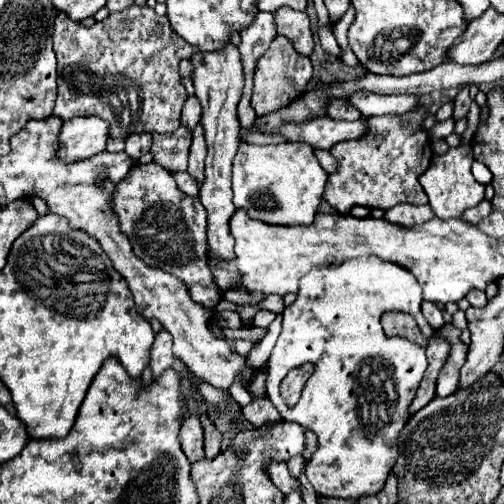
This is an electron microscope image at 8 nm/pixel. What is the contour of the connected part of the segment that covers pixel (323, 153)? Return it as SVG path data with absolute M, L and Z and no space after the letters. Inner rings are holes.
M314 150L314 156L318 158L320 166L326 170L326 172L336 172L336 160L332 158L332 154L328 150Z

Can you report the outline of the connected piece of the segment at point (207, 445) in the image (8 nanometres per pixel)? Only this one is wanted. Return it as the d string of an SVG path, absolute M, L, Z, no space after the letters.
M200 416L202 420L202 428L204 428L204 452L206 458L212 460L216 454L220 454L220 446L222 446L222 434L216 430L216 426L210 422L208 416Z

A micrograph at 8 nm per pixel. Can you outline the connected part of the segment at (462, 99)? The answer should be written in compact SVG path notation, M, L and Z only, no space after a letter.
M464 86L456 98L454 98L454 118L460 120L460 118L466 117L468 110L470 110L472 99L470 97L470 92L468 92L468 86Z

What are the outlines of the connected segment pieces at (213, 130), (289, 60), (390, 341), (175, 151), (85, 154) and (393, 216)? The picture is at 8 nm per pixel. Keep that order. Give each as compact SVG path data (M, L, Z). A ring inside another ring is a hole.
M228 42L220 52L200 52L192 56L194 64L194 76L192 82L196 86L196 96L202 104L202 120L200 124L206 130L206 170L204 170L204 182L200 186L200 202L208 210L208 256L210 256L210 268L216 284L220 286L220 292L226 292L232 288L232 284L238 280L236 272L224 272L216 268L216 260L224 258L230 260L234 254L234 240L230 236L228 220L236 212L236 206L232 202L232 158L240 144L240 124L236 106L242 96L244 86L244 72L242 72L242 60L238 46Z
M276 36L264 56L256 64L254 72L254 92L252 92L252 108L258 116L264 116L266 112L274 112L282 106L286 106L292 98L300 96L306 90L308 80L312 78L312 64L308 56L298 54L292 48L292 42L284 36Z
M358 256L358 258L346 260L346 262L340 264L340 266L314 268L312 272L308 272L306 276L302 276L300 288L298 288L298 294L296 294L294 304L290 304L290 306L284 308L282 332L280 332L278 342L276 342L276 346L274 346L272 354L270 354L270 360L268 360L266 394L268 394L268 398L272 400L272 404L278 408L278 412L280 412L280 416L282 416L284 420L298 422L298 424L302 424L304 428L312 430L312 432L318 436L318 450L314 452L312 460L310 460L308 466L306 466L306 478L308 478L308 482L314 486L314 490L316 490L318 496L330 496L330 494L332 494L332 498L354 498L354 500L356 500L356 498L360 498L360 496L364 496L364 494L376 494L376 492L382 490L382 486L384 486L384 482L386 482L386 478L388 478L388 474L390 474L390 470L392 470L392 466L394 466L394 462L396 462L396 458L398 458L396 440L398 440L400 430L402 430L404 424L408 422L408 406L410 406L410 402L412 402L412 398L414 398L414 394L416 394L416 388L418 388L418 384L420 384L420 380L422 380L422 376L424 376L424 370L426 370L426 352L424 352L422 346L412 344L410 340L406 340L406 338L402 338L402 336L386 336L384 330L382 330L380 318L382 318L384 312L404 312L404 314L410 314L410 316L418 322L422 334L424 334L424 336L430 336L434 330L432 330L432 326L426 322L426 318L422 316L422 308L420 308L422 300L424 300L424 296L422 296L420 282L418 282L406 268L400 268L398 264L392 264L392 262L384 262L384 260L376 258L376 256ZM300 362L312 362L312 364L314 364L314 372L312 372L312 376L308 378L308 382L306 382L306 386L304 386L304 390L302 390L302 398L298 400L298 404L296 404L294 408L288 408L288 406L284 404L282 396L280 396L278 386L280 386L282 378L284 378L292 368L300 366Z
M180 126L172 134L152 134L152 156L168 172L184 172L188 168L188 154L192 144L192 132Z
M78 116L66 120L60 132L60 158L76 162L90 158L106 148L108 124L96 116Z
M396 204L386 212L384 218L390 222L396 222L396 224L402 224L402 226L414 226L414 224L420 224L420 222L434 218L434 212L428 204L422 204L422 206Z

